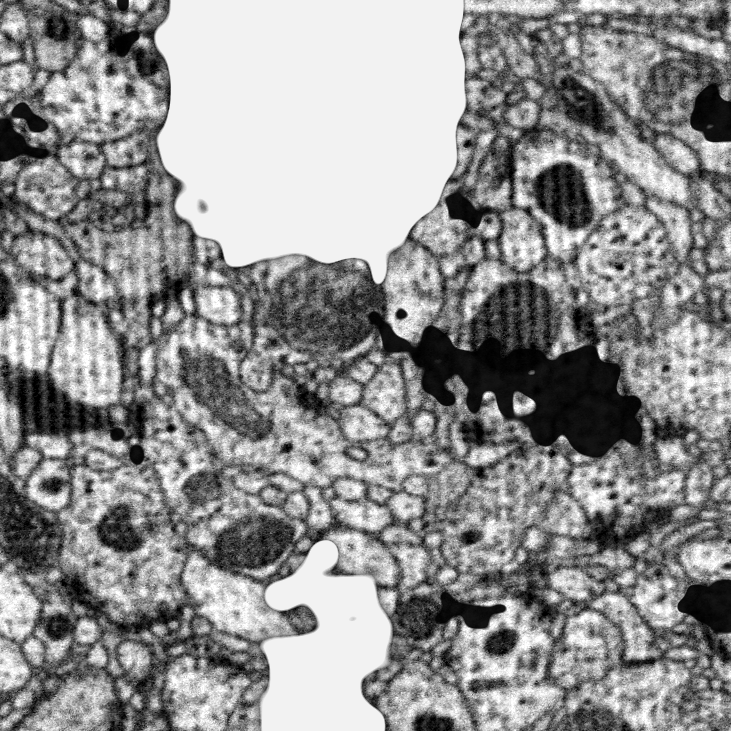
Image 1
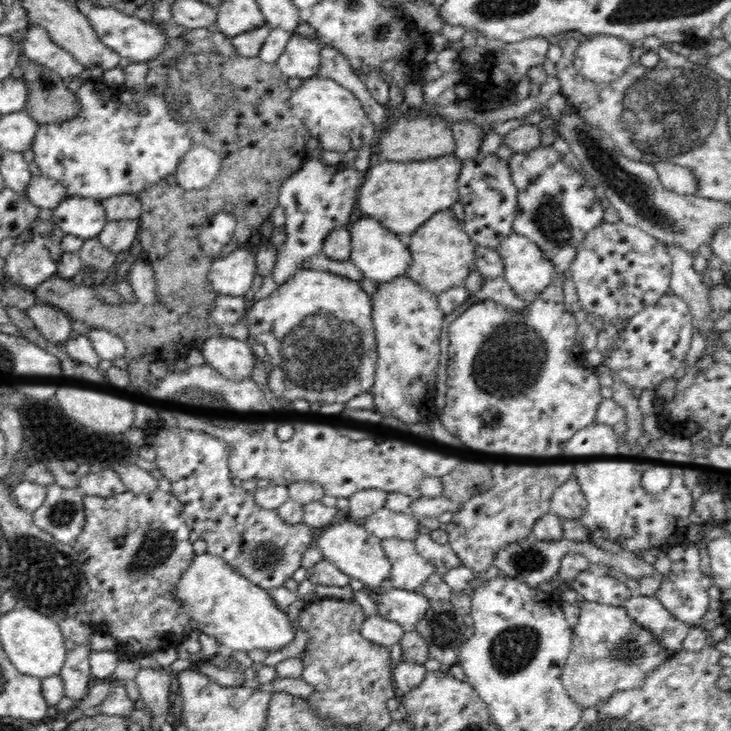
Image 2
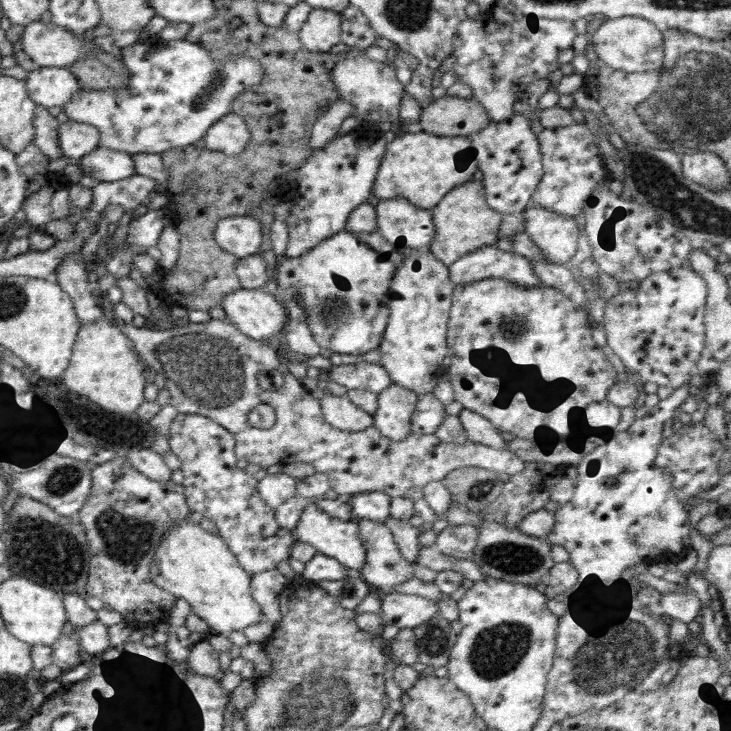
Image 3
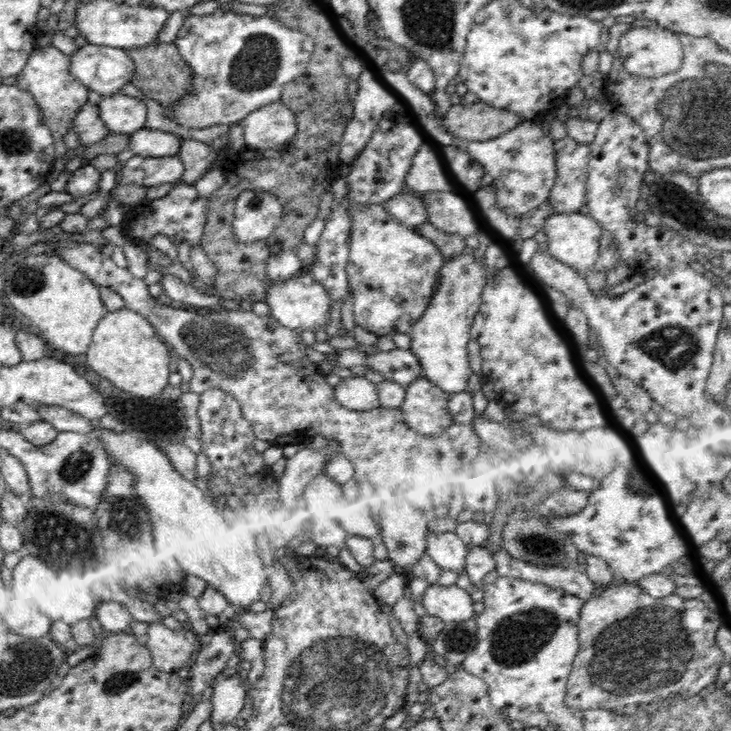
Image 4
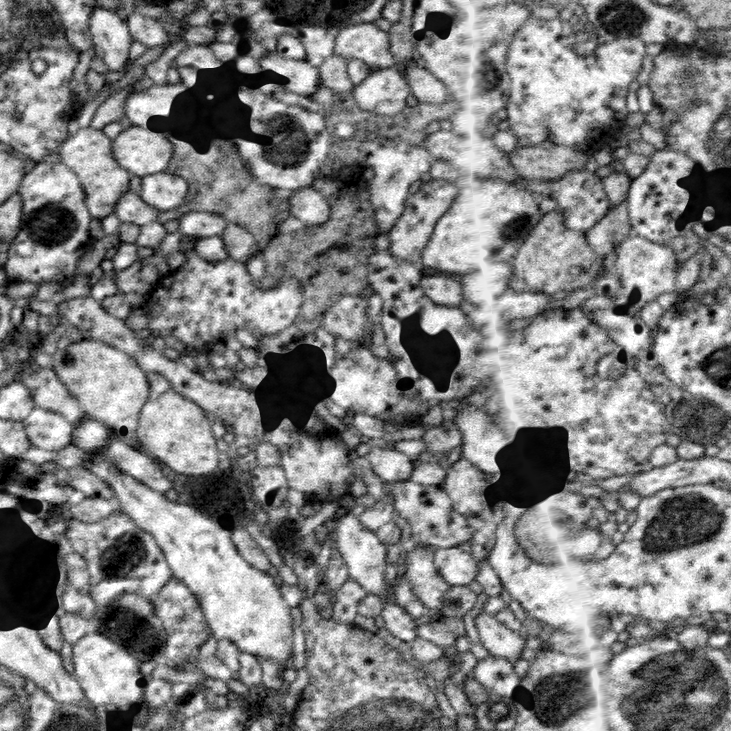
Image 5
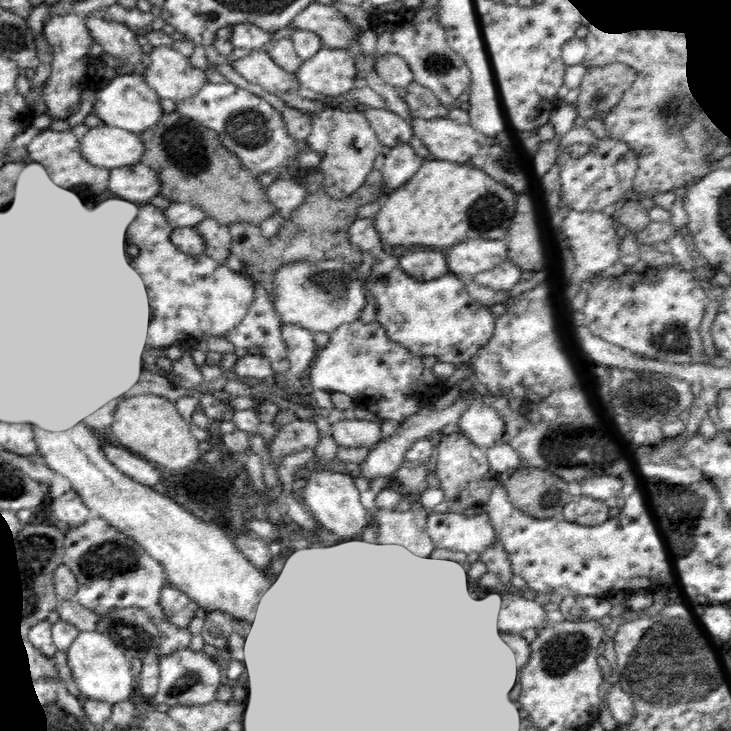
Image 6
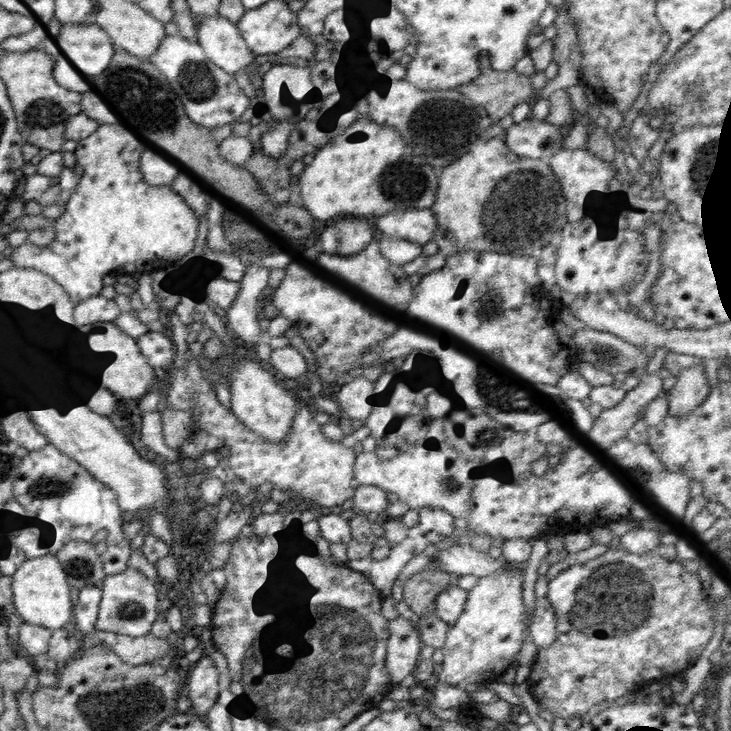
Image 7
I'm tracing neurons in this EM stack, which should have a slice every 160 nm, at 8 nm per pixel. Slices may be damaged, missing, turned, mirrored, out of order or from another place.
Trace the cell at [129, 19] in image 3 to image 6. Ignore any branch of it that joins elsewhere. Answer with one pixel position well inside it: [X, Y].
[170, 74]

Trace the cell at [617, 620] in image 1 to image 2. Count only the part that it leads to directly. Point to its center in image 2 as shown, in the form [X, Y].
[649, 612]

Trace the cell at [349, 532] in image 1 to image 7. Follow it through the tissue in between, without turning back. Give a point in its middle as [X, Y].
[266, 408]

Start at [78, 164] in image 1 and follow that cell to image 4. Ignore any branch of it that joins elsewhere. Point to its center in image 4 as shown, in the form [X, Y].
[147, 142]

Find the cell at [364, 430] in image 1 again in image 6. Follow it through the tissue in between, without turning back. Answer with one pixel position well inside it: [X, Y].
[355, 433]

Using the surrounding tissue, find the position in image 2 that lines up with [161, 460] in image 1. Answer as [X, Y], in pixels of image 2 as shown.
[165, 481]

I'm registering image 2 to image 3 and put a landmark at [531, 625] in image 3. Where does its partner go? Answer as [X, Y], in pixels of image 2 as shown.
[544, 625]

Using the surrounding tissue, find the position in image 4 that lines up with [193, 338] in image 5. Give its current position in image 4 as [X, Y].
[158, 263]

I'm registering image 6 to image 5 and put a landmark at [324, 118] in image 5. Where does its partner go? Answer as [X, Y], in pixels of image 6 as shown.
[273, 98]

